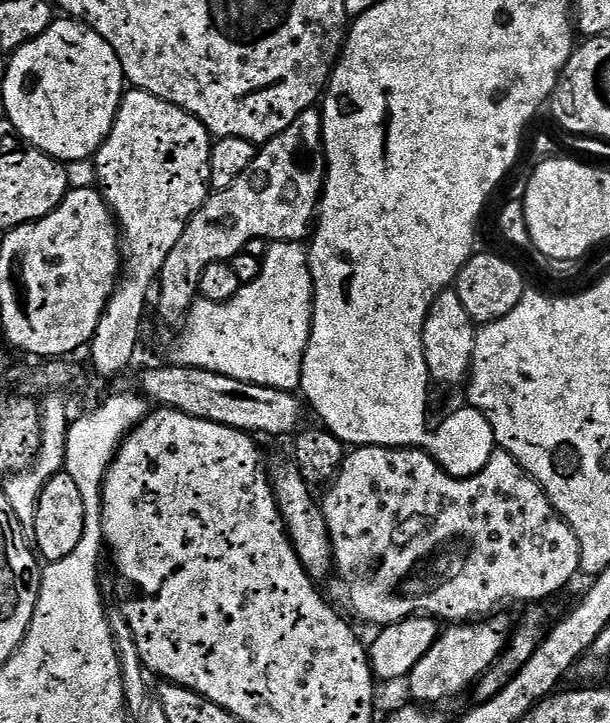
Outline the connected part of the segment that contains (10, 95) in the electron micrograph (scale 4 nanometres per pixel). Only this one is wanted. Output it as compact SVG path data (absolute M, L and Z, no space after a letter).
M56 18L52 24L41 36L37 36L34 40L29 40L27 44L17 48L11 53L8 69L4 72L4 112L9 124L12 124L18 130L18 134L28 143L33 144L38 150L42 150L53 160L61 162L71 162L75 160L88 160L95 157L100 151L100 147L104 145L104 140L110 134L112 123L116 120L116 111L120 108L120 101L126 91L126 81L124 79L124 71L118 62L118 54L114 54L114 50L109 44L100 37L94 29L89 28L87 24L71 18Z

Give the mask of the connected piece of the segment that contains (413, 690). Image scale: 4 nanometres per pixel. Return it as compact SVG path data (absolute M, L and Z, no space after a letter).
M456 622L441 631L434 646L414 666L414 670L406 678L408 692L413 701L424 706L440 706L443 700L456 696L473 687L474 682L500 659L506 648L506 636L488 622Z

